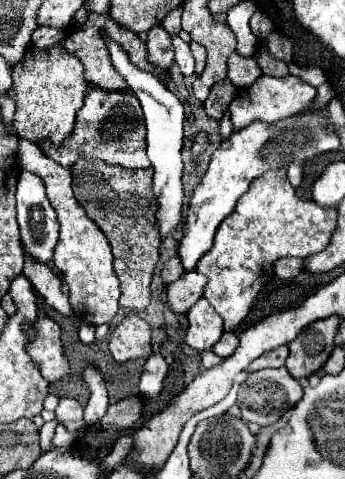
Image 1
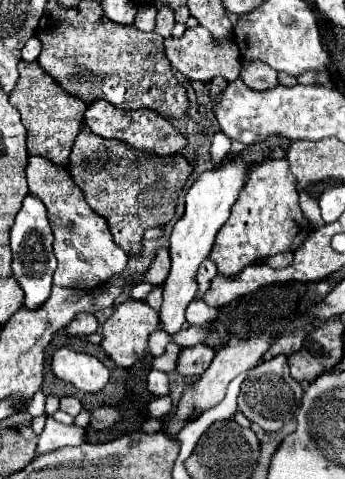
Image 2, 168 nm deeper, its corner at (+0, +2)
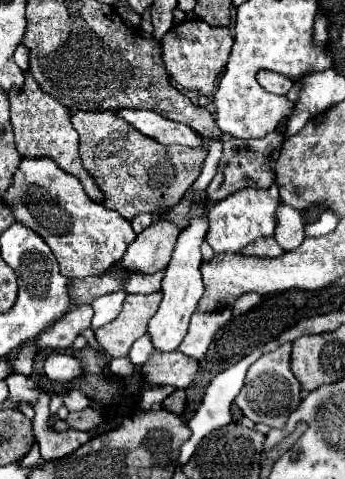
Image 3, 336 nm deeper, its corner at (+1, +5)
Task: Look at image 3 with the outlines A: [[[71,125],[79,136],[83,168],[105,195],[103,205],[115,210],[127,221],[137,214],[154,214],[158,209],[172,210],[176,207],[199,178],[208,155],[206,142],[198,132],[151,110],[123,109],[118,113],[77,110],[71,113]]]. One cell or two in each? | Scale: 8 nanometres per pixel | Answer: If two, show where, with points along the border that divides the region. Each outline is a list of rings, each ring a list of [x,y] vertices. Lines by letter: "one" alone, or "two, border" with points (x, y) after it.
A: two, border (117, 115), (128, 121), (144, 135), (165, 145), (205, 146)

